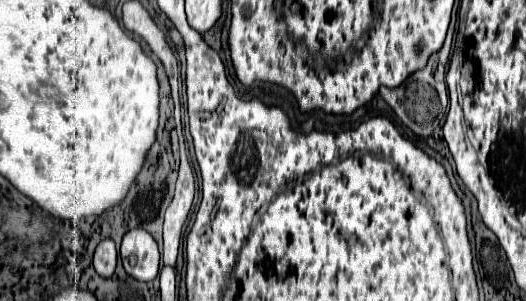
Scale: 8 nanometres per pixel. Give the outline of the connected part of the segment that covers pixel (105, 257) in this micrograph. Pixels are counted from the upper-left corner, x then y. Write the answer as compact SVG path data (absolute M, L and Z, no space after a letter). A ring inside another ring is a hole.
M105 238L95 248L93 266L95 266L97 274L101 274L103 278L109 278L115 272L115 264L117 264L117 248L115 248L115 242L111 238Z

